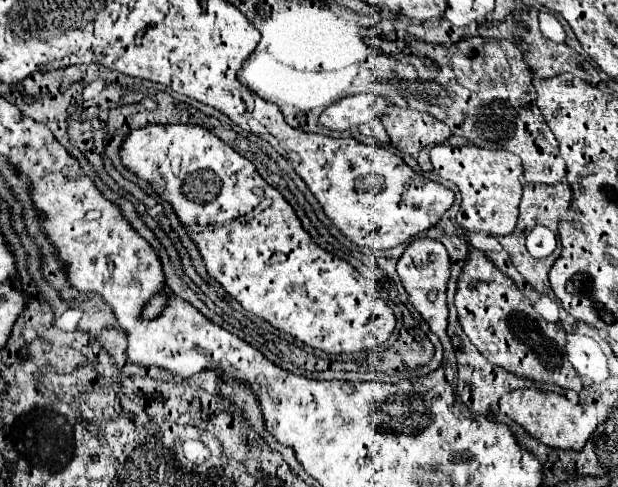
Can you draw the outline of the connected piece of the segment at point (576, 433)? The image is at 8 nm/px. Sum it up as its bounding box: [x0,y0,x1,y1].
[500,390,596,450]

